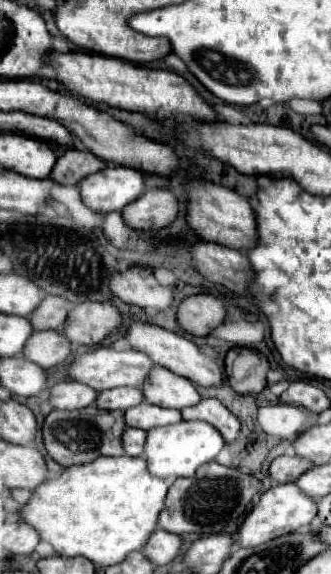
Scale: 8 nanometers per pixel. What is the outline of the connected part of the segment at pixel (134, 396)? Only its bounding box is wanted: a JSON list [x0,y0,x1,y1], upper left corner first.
[96,387,144,411]

